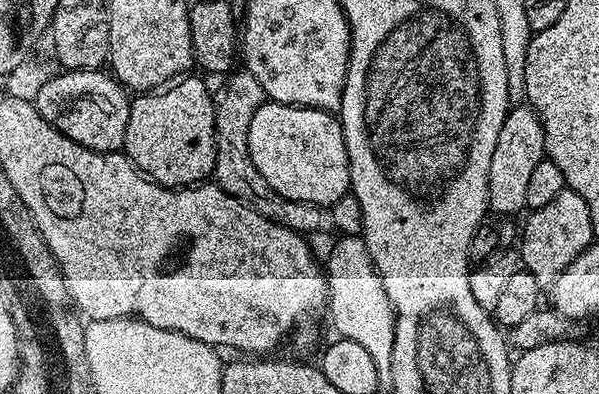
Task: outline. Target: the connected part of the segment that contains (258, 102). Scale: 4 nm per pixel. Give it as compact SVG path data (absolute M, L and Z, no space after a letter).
M233 71L221 81L224 82L221 83L220 90L215 90L212 99L216 124L215 184L225 189L230 196L237 197L243 205L249 205L254 211L271 219L275 225L293 229L301 235L309 235L320 225L321 206L308 205L305 201L291 201L275 193L266 179L258 175L258 167L254 167L248 154L250 119L254 119L254 111L258 111L258 107L262 107L266 100L262 83L258 83L258 79L254 79L254 75L247 71Z

